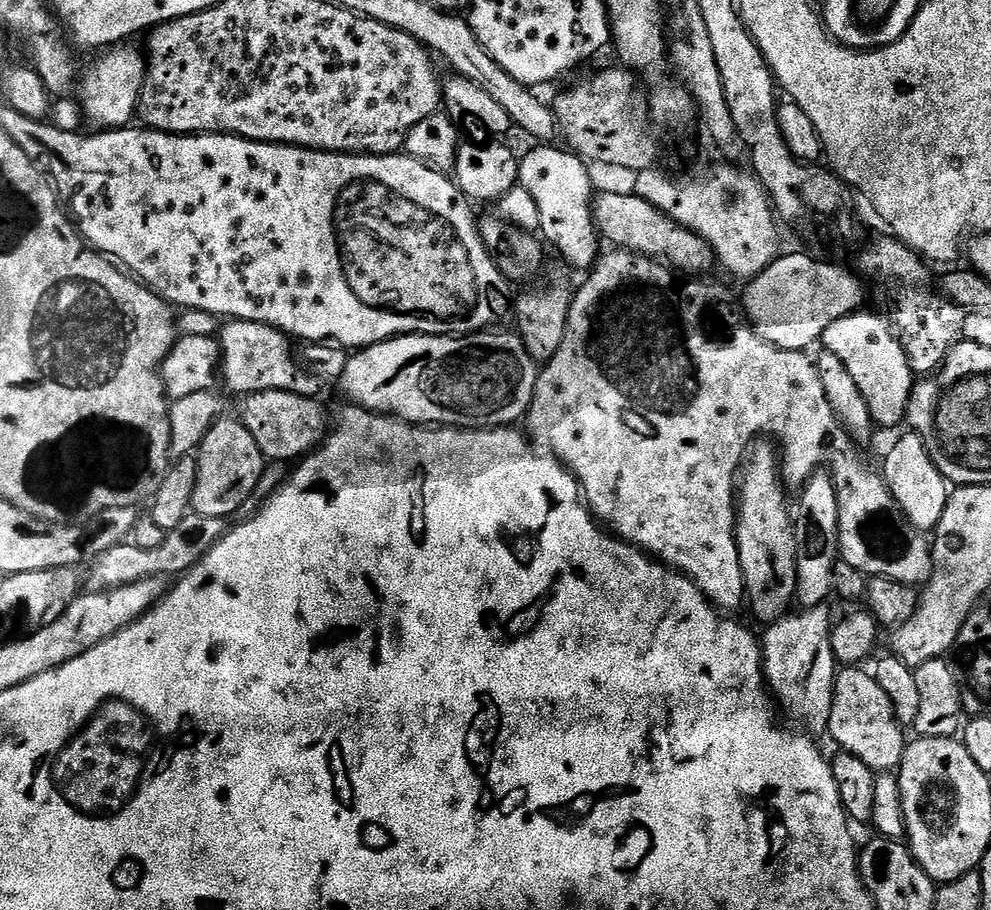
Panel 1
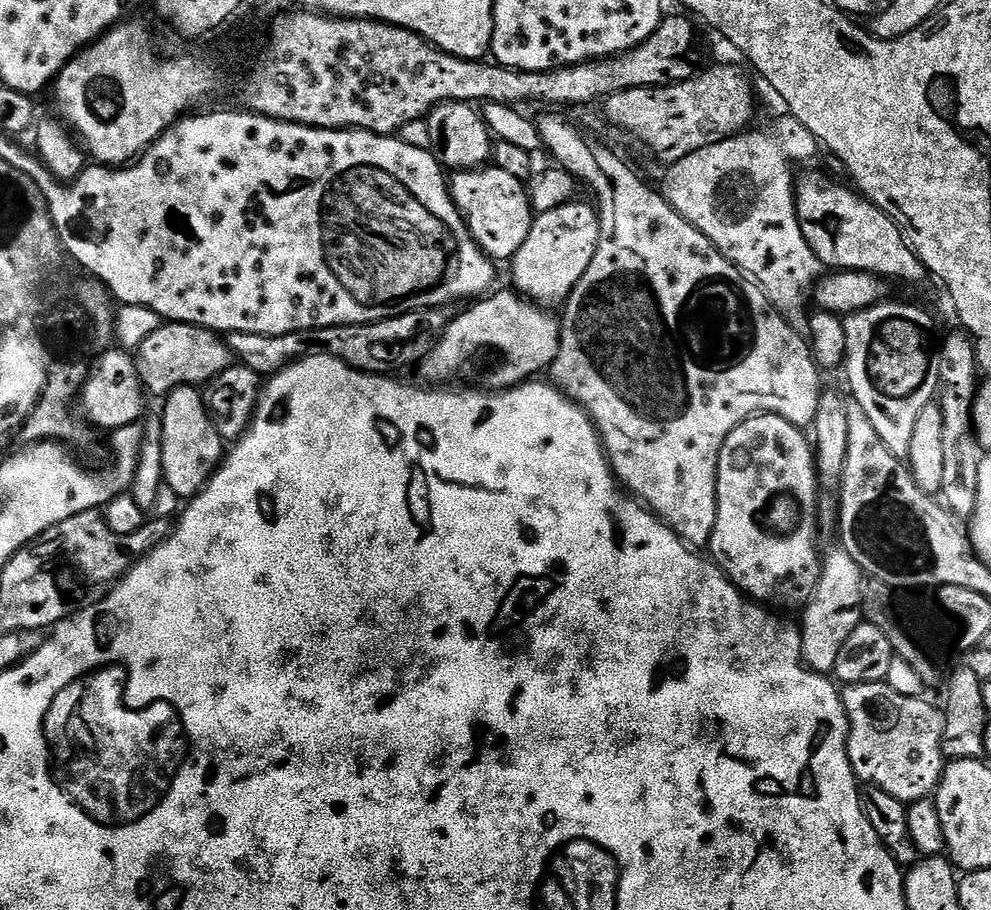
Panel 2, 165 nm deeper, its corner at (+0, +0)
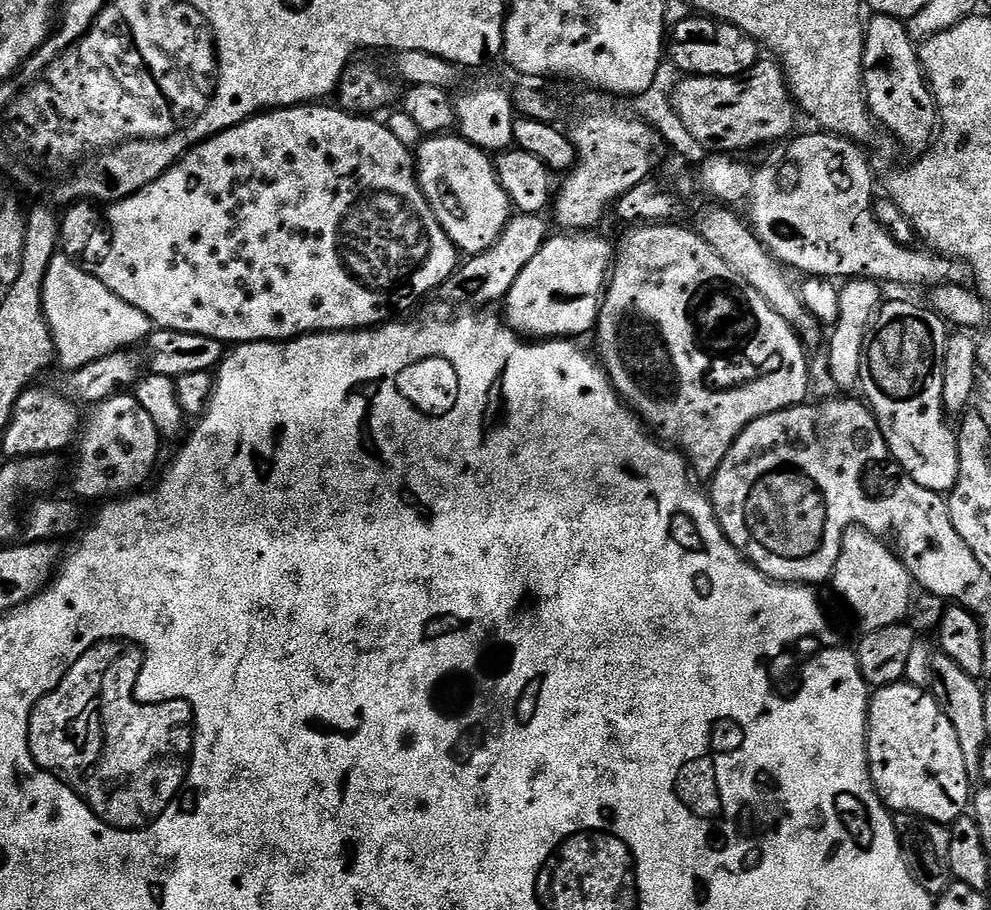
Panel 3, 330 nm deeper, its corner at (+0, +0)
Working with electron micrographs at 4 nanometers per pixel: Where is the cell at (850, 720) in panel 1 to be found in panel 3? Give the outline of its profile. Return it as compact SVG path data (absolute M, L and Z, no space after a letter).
M899 682L877 687L871 693L868 702L868 769L881 802L893 813L909 812L923 820L948 826L965 815L969 807L970 773L962 758L962 746L958 746L958 734L954 734L950 718L946 718L942 706L927 687Z

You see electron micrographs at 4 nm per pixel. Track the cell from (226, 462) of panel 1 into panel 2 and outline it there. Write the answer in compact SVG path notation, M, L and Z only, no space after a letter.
M187 384L178 386L173 392L163 397L164 417L160 420L160 436L158 442L162 446L162 470L164 471L164 484L176 496L191 498L202 491L207 486L216 469L220 467L220 461L226 455L226 441L218 434L218 430L212 424L212 419L208 417L208 412L204 409L204 399L199 387Z

